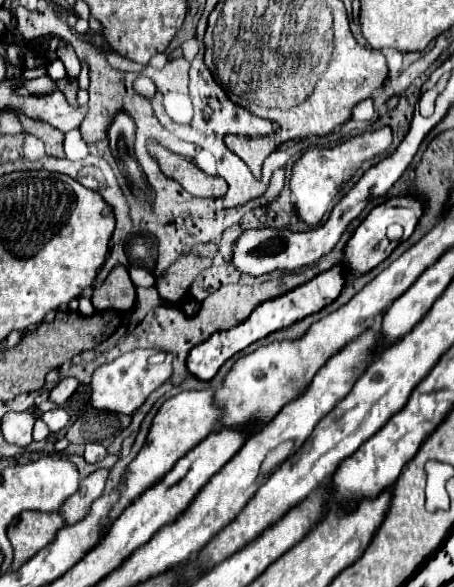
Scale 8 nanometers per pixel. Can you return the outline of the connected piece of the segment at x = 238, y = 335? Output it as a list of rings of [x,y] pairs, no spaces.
[[[337,263],[337,265],[333,265],[331,269],[319,273],[317,277],[313,277],[309,283],[305,283],[305,285],[301,285],[301,287],[297,287],[297,289],[293,289],[293,291],[277,297],[277,299],[269,299],[269,301],[261,303],[261,305],[249,315],[249,319],[243,321],[241,325],[237,325],[237,327],[233,327],[233,329],[229,329],[229,331],[213,333],[207,341],[195,345],[195,347],[191,349],[191,353],[189,353],[189,357],[187,357],[187,369],[189,369],[189,373],[193,373],[193,375],[195,375],[197,379],[201,379],[201,381],[209,381],[209,379],[219,371],[219,367],[221,367],[227,359],[231,359],[235,353],[239,353],[239,351],[243,351],[245,347],[249,347],[251,343],[267,337],[269,333],[279,331],[279,329],[283,329],[283,327],[289,327],[289,325],[293,325],[295,321],[301,321],[301,319],[305,319],[307,315],[313,315],[313,313],[321,311],[325,305],[333,303],[333,301],[339,297],[339,293],[343,291],[347,279],[349,279],[349,275],[347,275],[345,263]]]

